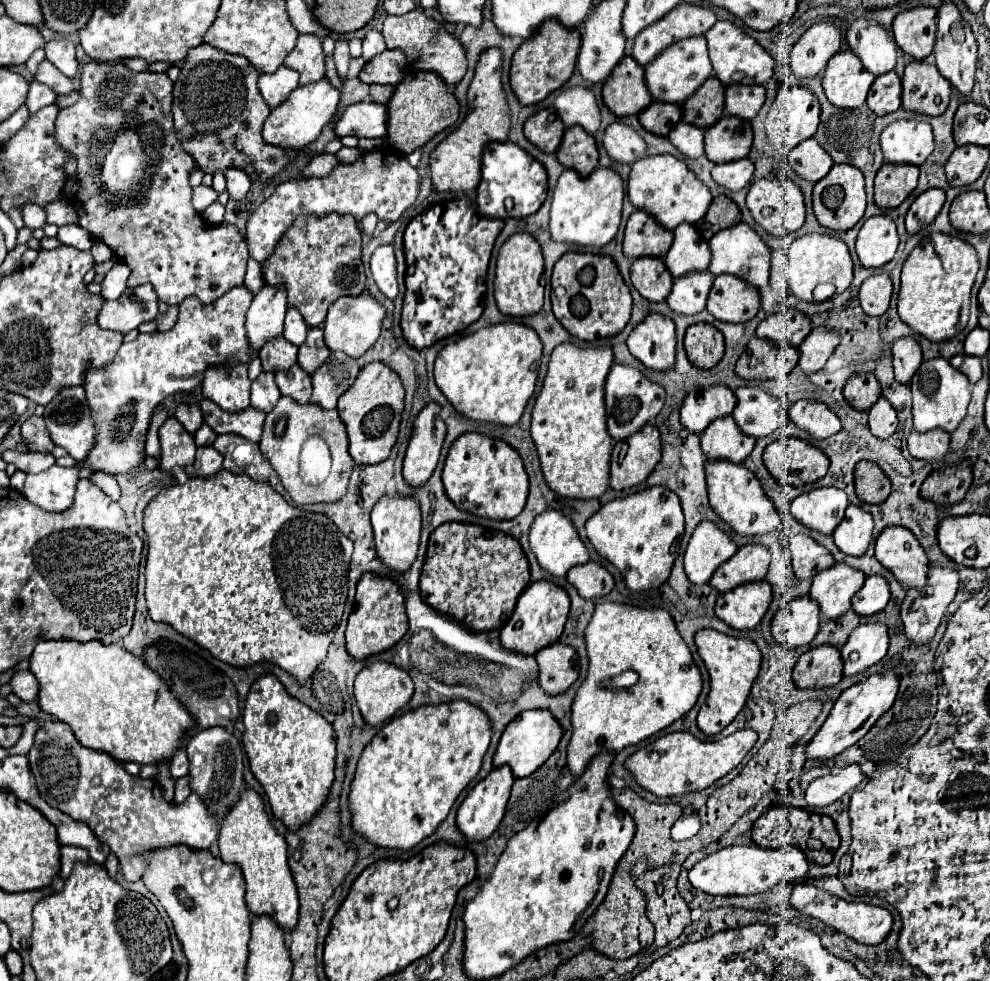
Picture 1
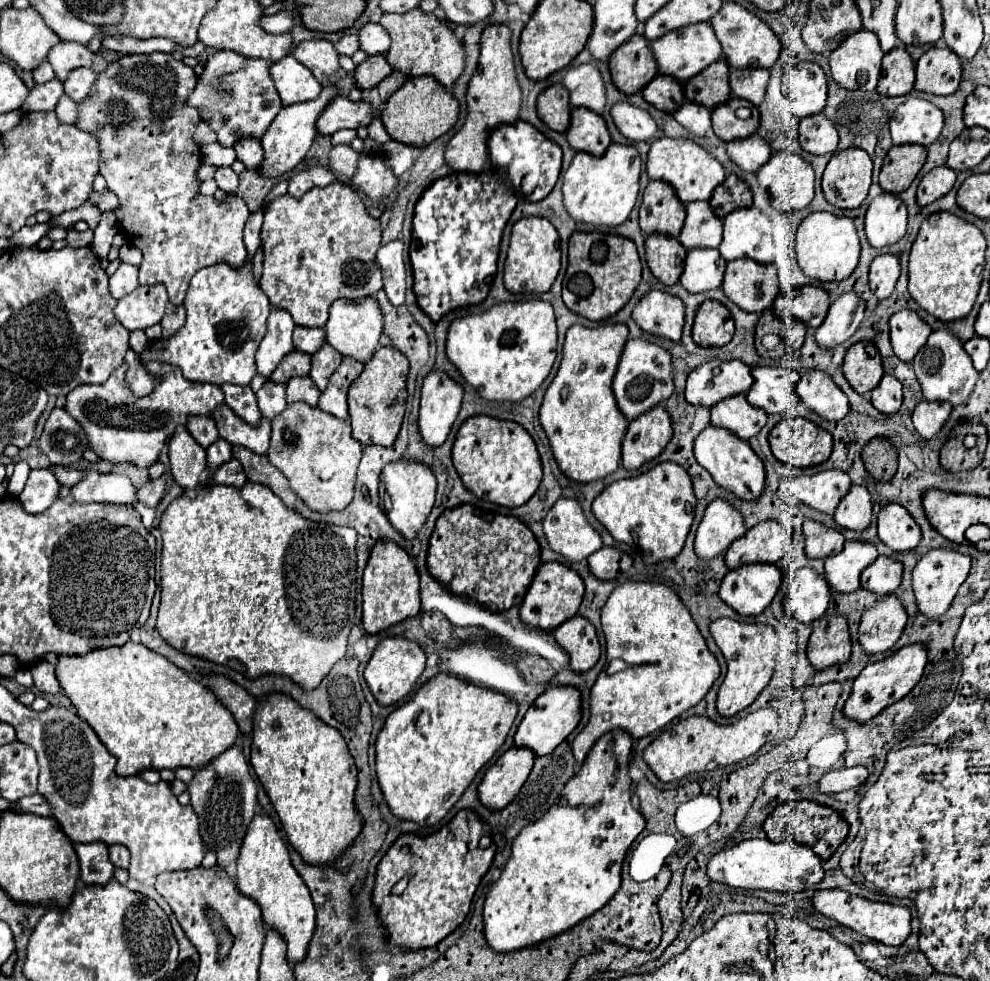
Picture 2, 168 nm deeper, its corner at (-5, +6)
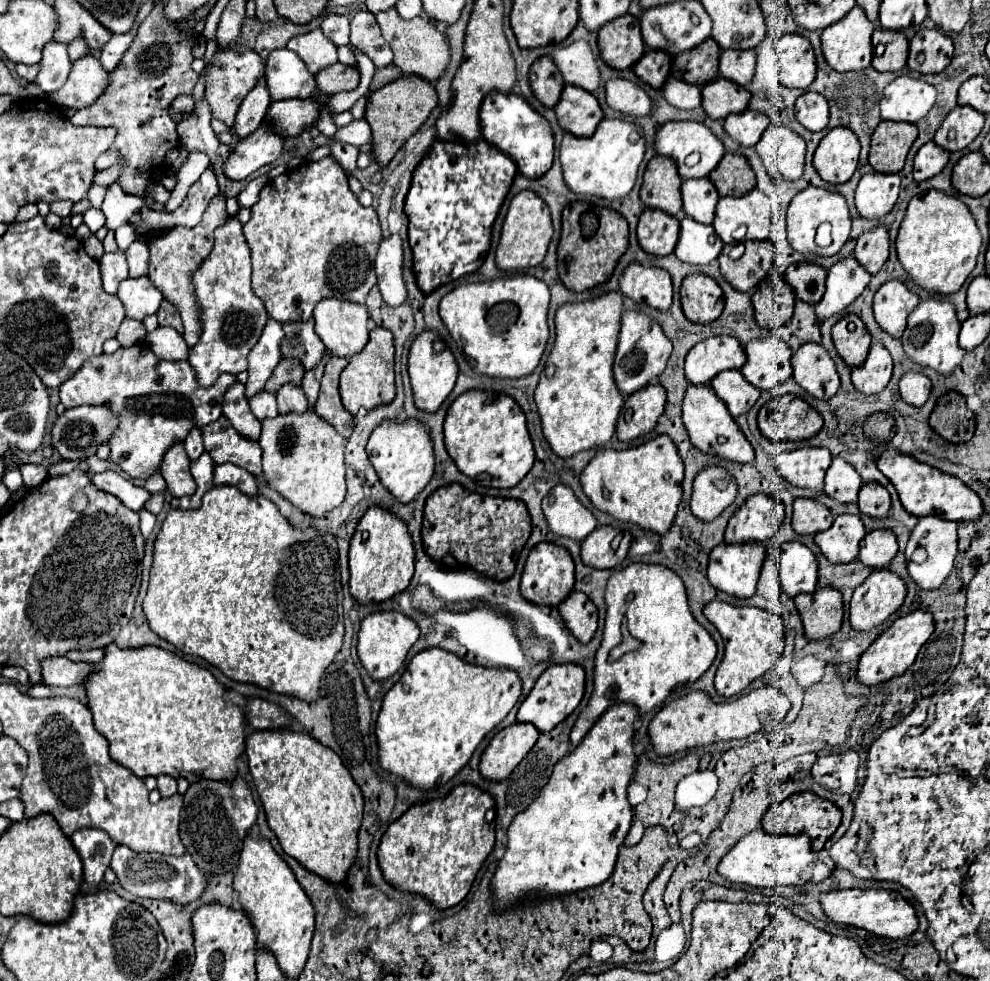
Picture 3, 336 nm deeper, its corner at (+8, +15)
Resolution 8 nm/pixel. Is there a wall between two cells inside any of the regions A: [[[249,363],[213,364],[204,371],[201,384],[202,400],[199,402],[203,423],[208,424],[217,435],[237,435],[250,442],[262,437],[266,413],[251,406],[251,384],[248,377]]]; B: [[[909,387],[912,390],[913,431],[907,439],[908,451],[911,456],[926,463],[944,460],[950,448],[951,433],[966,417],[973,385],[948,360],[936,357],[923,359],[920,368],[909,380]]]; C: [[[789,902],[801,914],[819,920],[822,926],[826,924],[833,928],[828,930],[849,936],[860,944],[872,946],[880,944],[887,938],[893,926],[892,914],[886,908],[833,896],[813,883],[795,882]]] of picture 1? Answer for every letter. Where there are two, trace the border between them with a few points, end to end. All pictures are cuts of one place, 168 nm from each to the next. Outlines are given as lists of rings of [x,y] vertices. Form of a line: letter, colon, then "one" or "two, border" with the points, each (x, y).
A: two, border (203, 398), (207, 397), (221, 408), (230, 411), (242, 410), (250, 405)
B: two, border (913, 431), (921, 433), (939, 428), (950, 433)
C: one

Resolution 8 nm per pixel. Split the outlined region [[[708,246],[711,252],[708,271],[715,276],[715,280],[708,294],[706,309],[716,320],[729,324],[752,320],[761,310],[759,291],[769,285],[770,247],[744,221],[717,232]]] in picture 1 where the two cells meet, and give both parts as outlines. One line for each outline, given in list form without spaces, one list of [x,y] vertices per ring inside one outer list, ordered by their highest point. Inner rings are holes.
[[[740,221],[739,224],[735,224],[733,227],[724,228],[717,232],[708,242],[708,246],[711,252],[711,262],[708,271],[713,276],[730,274],[736,276],[739,280],[745,280],[746,284],[753,286],[753,288],[759,291],[769,285],[770,247],[744,221]]]
[[[730,274],[716,276],[708,294],[706,309],[716,320],[743,324],[761,310],[759,290]]]

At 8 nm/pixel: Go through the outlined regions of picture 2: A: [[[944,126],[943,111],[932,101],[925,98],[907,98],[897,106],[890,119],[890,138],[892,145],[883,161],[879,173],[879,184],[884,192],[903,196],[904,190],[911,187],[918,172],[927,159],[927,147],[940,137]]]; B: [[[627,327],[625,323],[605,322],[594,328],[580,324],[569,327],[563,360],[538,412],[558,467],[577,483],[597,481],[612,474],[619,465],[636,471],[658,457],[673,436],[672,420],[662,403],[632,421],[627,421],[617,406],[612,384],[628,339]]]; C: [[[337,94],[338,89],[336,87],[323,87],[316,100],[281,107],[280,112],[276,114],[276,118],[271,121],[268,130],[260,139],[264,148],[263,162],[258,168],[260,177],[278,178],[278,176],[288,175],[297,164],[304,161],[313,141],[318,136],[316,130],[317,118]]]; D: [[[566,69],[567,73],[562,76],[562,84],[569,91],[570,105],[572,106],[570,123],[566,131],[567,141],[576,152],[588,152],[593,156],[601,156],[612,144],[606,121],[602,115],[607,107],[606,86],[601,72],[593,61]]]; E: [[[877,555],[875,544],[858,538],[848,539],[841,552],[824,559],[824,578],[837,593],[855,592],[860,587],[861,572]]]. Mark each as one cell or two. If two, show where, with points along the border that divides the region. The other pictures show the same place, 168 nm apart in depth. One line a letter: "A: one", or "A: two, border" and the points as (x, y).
A: two, border (892, 145), (921, 144), (926, 147)
B: two, border (629, 421), (621, 443), (621, 464)
C: one
D: two, border (572, 107), (584, 106), (601, 114)
E: one

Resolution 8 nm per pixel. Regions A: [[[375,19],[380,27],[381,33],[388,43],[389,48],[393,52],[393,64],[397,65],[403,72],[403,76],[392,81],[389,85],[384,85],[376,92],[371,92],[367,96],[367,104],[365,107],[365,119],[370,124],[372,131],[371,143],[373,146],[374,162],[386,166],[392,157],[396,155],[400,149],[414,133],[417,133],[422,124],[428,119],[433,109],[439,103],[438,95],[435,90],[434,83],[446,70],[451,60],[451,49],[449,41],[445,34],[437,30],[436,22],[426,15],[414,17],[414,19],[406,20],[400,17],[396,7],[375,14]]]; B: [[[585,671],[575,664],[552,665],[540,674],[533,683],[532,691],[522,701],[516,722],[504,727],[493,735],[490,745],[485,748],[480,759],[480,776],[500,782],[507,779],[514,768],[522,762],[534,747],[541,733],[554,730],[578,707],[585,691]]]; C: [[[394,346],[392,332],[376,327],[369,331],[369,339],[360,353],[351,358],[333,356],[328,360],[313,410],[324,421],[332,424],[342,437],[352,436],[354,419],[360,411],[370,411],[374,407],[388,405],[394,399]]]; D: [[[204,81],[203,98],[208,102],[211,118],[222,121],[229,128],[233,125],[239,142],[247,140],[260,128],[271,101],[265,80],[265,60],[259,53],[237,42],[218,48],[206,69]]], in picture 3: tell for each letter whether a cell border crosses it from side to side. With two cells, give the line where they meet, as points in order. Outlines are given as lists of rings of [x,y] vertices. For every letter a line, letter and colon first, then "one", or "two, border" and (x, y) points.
A: two, border (403, 74), (417, 74), (433, 83)
B: two, border (516, 722), (528, 722), (540, 733)
C: two, border (349, 358), (338, 378), (338, 394), (342, 406), (354, 417)
D: two, border (264, 80), (262, 79), (242, 99), (235, 112), (233, 124)

